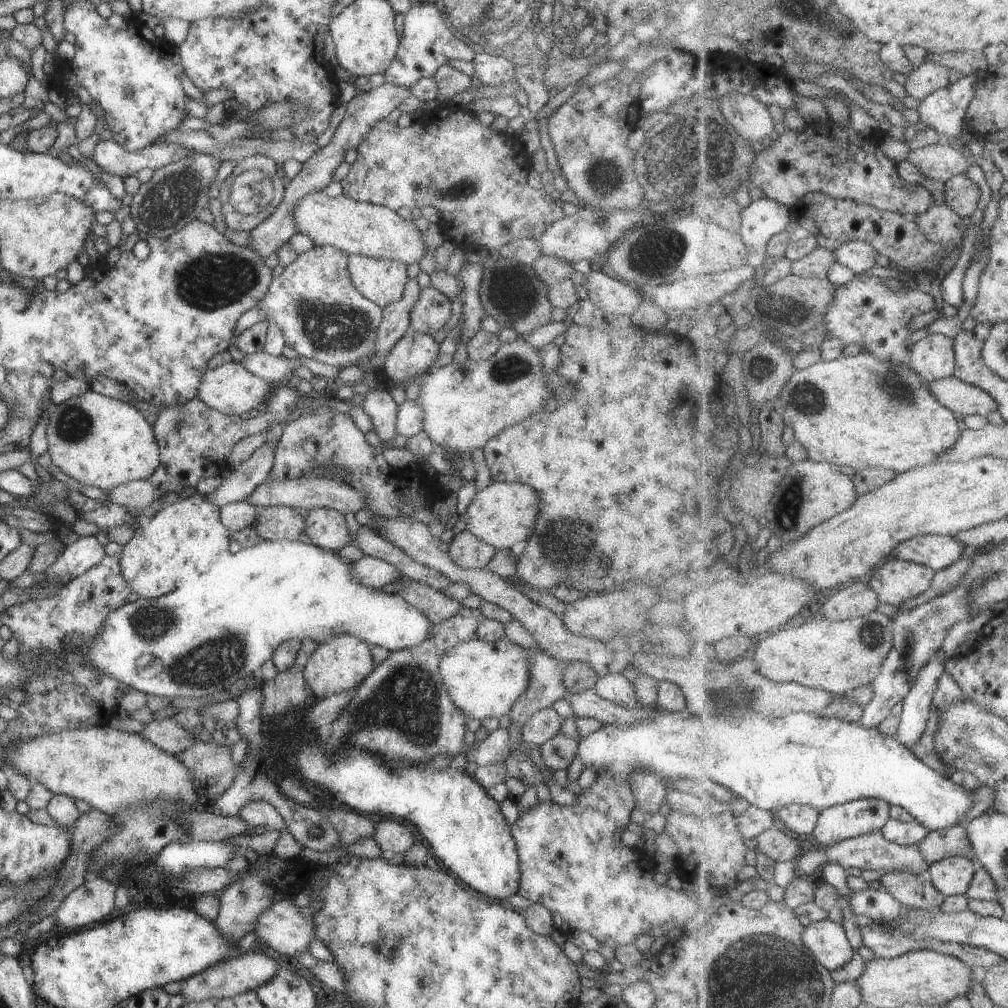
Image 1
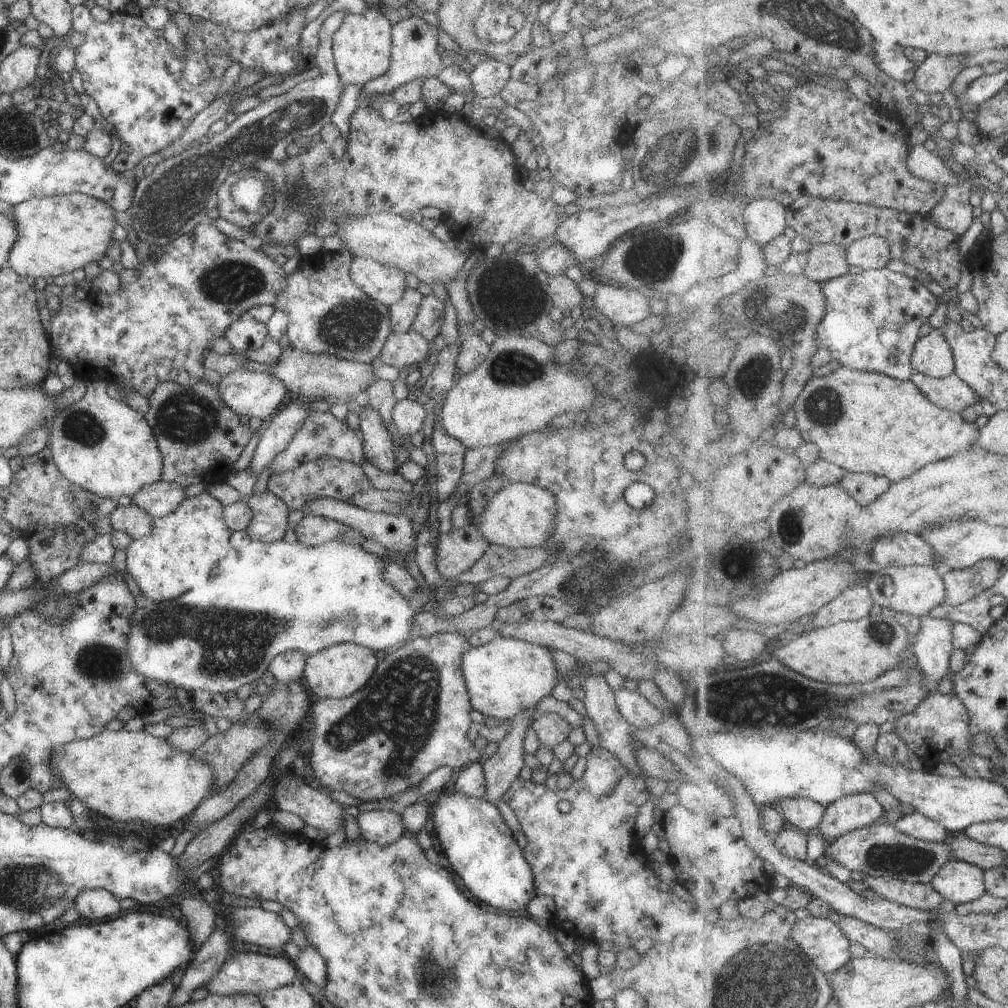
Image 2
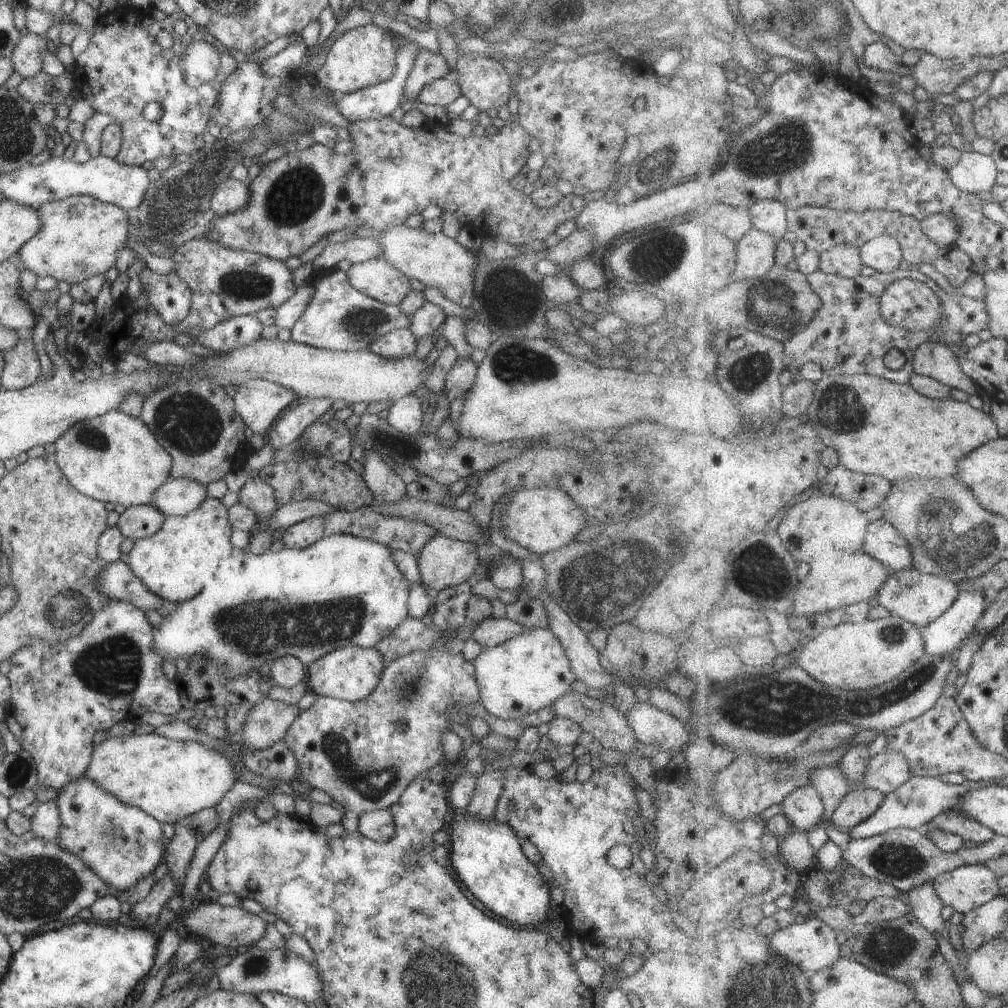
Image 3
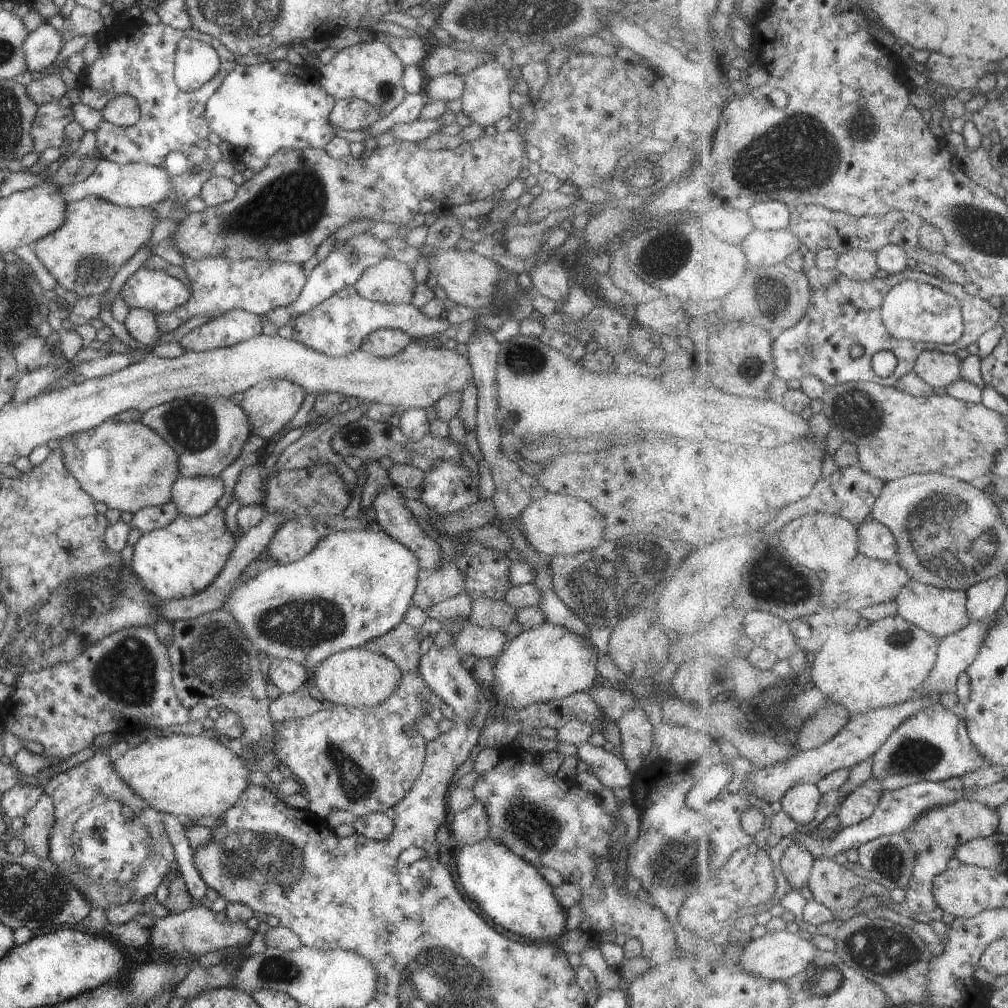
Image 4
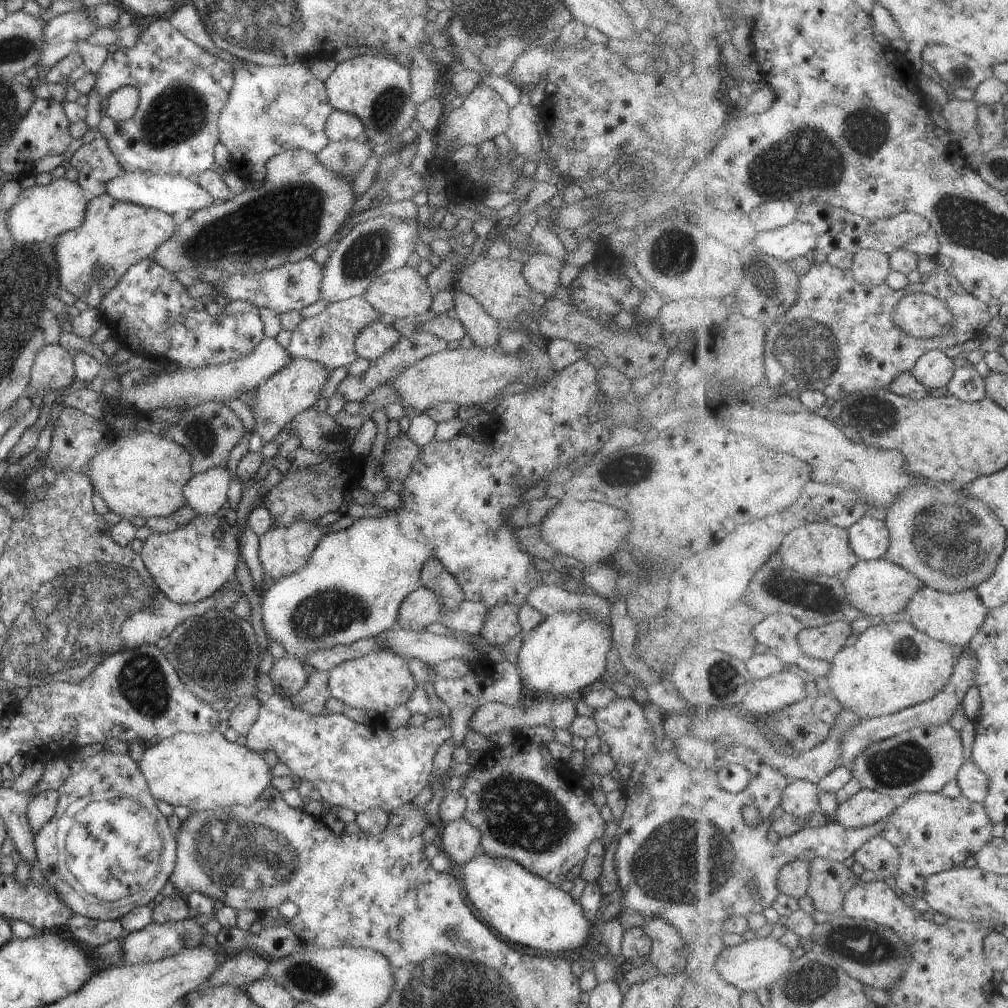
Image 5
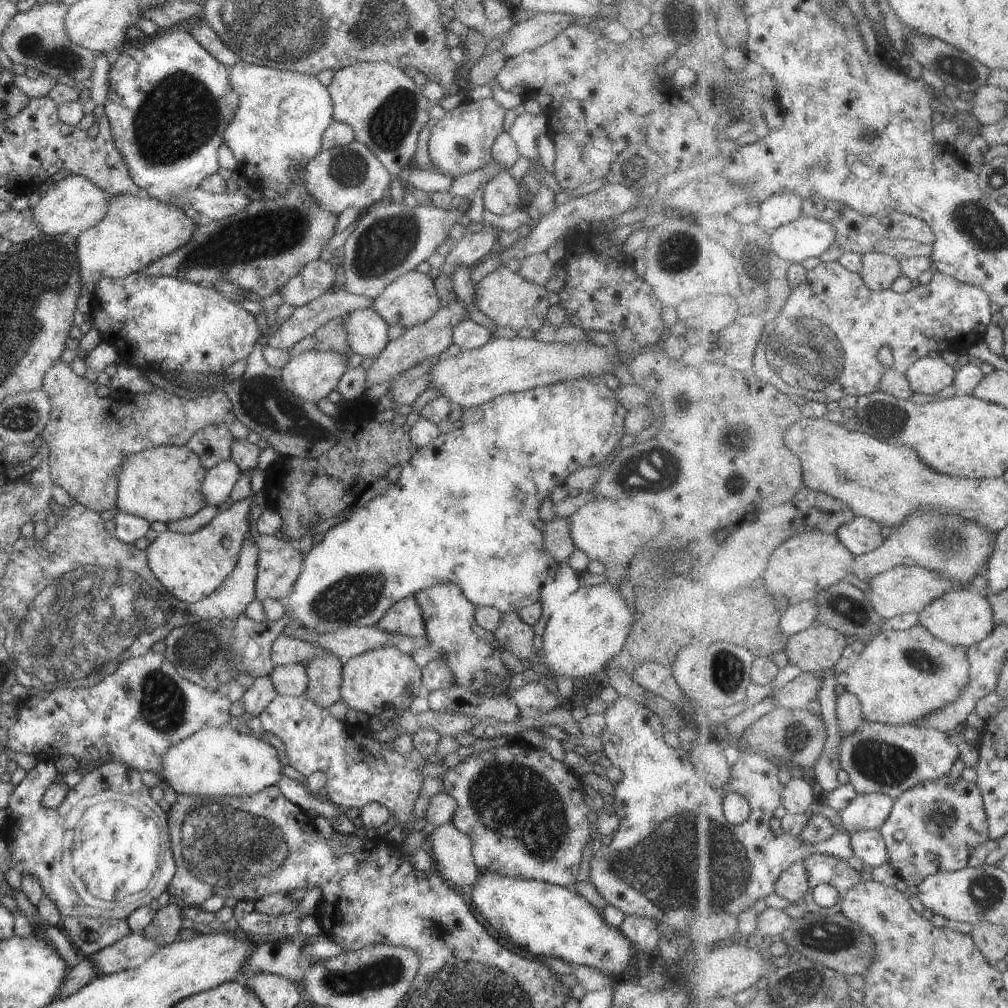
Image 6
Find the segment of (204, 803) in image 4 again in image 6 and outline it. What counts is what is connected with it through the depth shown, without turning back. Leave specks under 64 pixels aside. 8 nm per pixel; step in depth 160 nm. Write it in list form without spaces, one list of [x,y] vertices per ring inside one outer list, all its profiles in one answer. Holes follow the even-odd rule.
[[[234,723],[216,727],[201,727],[193,734],[170,746],[161,757],[162,785],[172,788],[177,794],[208,796],[251,796],[269,785],[275,785],[281,776],[281,764],[277,752],[269,743],[262,741],[257,733],[248,732]]]

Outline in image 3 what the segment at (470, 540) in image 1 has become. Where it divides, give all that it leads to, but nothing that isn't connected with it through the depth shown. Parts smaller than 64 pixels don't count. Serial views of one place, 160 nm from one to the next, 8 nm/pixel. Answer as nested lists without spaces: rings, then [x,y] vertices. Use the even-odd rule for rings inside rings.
[[[439,534],[428,540],[415,558],[421,586],[438,593],[445,587],[474,578],[475,567],[479,564],[475,546]]]

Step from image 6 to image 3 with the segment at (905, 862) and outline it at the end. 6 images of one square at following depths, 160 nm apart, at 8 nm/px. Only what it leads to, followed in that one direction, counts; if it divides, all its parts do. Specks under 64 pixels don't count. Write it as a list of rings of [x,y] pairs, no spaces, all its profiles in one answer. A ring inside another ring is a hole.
[[[947,811],[937,815],[925,826],[927,831],[943,831],[959,835],[969,844],[985,844],[995,839],[997,834],[993,829],[981,824],[978,820],[969,818],[959,811]],[[933,882],[913,887],[909,893],[911,910],[915,913],[917,920],[932,933],[938,932],[946,936],[949,920],[943,919],[943,901],[939,898]]]

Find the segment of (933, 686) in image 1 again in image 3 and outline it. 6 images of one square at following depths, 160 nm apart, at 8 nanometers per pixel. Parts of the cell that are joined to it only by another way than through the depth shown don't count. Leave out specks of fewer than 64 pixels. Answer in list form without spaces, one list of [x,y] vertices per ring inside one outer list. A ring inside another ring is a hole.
[[[961,590],[957,602],[933,624],[921,630],[926,652],[944,657],[957,654],[987,610],[986,596],[989,595],[981,591]]]

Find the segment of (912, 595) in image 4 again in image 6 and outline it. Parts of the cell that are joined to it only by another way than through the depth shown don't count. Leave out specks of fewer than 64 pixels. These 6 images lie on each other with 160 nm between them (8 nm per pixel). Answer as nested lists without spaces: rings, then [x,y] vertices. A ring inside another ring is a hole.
[[[969,590],[951,591],[934,600],[920,612],[920,624],[945,643],[967,648],[985,640],[997,628],[987,596]]]

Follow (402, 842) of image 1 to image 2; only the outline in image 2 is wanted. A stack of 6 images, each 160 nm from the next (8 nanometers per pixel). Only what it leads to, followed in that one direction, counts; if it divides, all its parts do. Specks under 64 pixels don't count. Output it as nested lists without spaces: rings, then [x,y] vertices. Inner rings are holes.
[[[370,810],[356,814],[360,836],[379,846],[395,842],[404,831],[399,813],[382,810]]]

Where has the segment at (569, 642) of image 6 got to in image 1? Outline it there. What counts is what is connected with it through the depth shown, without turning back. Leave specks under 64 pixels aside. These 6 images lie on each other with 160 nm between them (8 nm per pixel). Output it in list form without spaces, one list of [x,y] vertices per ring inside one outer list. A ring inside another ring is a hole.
[[[477,638],[469,639],[465,642],[458,642],[447,652],[443,653],[436,671],[442,678],[447,694],[463,710],[465,716],[479,720],[489,717],[499,718],[499,716],[508,714],[512,704],[528,687],[528,654],[525,649],[509,641],[507,638],[492,643],[484,643]]]

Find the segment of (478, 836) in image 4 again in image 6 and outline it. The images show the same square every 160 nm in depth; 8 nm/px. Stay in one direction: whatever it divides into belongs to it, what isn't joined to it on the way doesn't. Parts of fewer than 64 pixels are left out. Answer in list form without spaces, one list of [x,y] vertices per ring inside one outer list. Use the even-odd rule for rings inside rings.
[[[450,822],[434,827],[430,835],[433,870],[457,890],[471,888],[479,872],[472,861],[469,837]]]

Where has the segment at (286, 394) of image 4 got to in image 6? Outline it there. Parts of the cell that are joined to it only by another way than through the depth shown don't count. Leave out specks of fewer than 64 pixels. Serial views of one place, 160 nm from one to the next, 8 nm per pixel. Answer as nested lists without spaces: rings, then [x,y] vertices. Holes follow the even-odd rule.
[[[304,351],[287,360],[281,369],[281,378],[284,387],[298,399],[317,403],[325,397],[333,397],[335,385],[345,372],[346,359],[349,357],[335,351]]]

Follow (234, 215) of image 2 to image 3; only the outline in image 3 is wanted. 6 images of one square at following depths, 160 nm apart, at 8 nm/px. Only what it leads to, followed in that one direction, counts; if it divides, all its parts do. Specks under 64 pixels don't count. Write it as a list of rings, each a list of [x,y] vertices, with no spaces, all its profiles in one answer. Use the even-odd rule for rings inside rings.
[[[229,176],[218,184],[211,195],[210,209],[219,216],[235,212],[245,206],[248,196],[247,183],[236,181]]]

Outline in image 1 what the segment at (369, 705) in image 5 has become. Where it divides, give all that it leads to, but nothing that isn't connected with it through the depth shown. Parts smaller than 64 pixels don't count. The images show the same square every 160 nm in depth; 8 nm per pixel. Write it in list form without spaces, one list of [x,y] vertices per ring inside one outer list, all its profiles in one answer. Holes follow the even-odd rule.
[[[340,634],[318,644],[308,656],[302,673],[312,700],[322,699],[340,692],[355,689],[373,668],[370,648],[353,635]]]

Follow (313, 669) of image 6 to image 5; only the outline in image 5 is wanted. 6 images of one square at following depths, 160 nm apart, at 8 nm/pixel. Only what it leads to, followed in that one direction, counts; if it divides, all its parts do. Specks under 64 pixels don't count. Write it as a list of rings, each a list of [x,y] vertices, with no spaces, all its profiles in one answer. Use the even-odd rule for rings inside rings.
[[[309,669],[305,684],[290,697],[291,702],[309,714],[320,715],[330,697],[327,681],[328,672]]]

